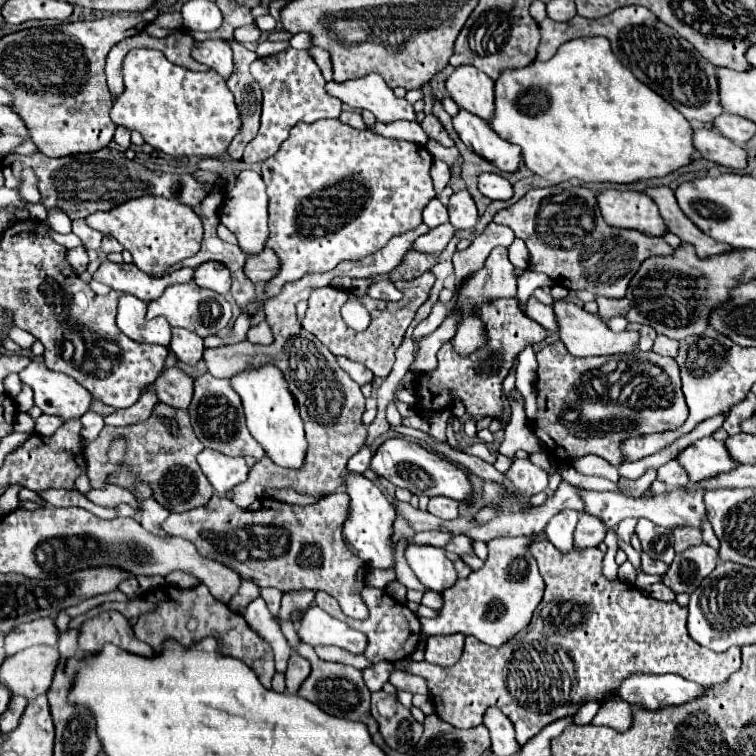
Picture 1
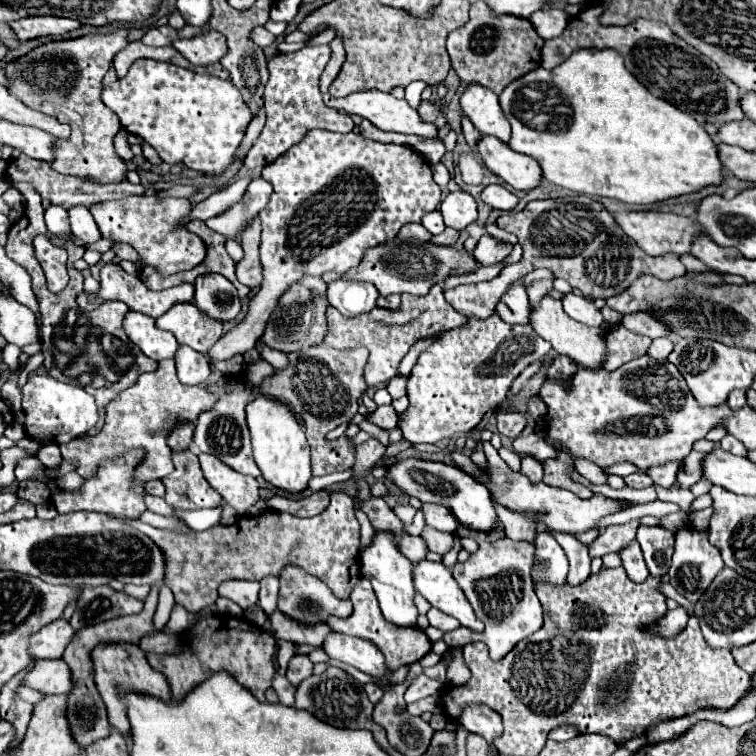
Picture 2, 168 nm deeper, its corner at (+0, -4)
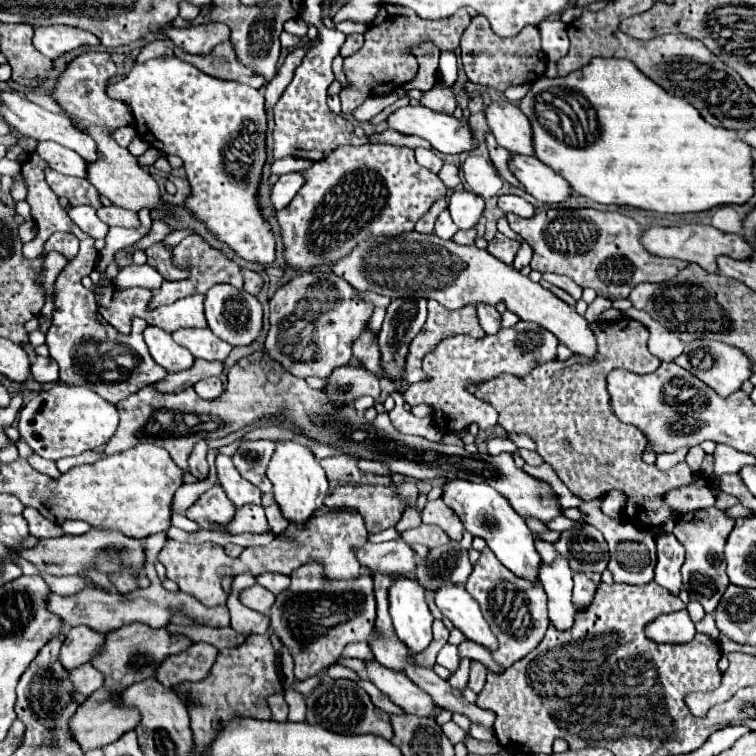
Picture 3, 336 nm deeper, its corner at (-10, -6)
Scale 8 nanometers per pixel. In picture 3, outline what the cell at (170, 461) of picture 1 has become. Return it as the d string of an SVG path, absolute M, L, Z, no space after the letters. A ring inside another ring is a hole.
M216 484L186 510L186 516L202 530L216 530L218 526L228 526L234 518L234 512L236 506L230 504L226 492Z

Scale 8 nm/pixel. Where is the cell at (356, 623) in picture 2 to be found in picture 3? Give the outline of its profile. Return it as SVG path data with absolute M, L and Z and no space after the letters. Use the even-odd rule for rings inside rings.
M446 643L446 646L440 650L438 654L438 664L448 668L450 672L456 672L458 666L460 666L460 654L458 654L458 646L452 646L452 644Z

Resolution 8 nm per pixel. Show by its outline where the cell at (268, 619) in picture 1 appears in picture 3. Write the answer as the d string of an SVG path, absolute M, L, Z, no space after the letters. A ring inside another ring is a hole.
M288 688L286 690L286 702L290 706L290 714L288 714L288 720L290 722L302 722L304 716L306 716L306 704L304 704L304 696L298 694L294 688Z

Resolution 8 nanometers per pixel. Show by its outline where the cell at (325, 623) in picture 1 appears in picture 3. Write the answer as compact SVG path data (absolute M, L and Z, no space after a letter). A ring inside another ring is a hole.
M376 660L366 664L368 668L368 678L396 704L400 706L406 714L416 714L416 716L434 716L434 700L422 692L416 684L410 684L406 676L400 672L390 672L388 668L382 668Z

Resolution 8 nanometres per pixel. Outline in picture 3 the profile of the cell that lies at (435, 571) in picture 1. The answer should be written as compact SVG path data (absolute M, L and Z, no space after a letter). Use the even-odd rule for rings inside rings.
M446 584L446 588L440 588L436 592L436 606L454 624L454 628L466 636L466 640L480 644L488 652L498 648L498 640L482 616L478 602L466 592L464 586Z

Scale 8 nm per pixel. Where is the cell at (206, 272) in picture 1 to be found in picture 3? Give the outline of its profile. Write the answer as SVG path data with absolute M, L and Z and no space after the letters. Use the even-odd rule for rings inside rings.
M216 284L208 290L204 306L208 328L230 346L250 346L262 332L262 306L256 296L248 294L246 290L238 290L228 284Z

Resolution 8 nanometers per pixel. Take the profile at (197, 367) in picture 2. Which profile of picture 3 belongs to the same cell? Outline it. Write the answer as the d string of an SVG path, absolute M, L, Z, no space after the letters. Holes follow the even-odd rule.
M220 378L200 380L198 384L194 384L194 390L196 390L196 394L198 394L200 398L204 398L204 400L214 400L214 398L218 398L218 396L224 392Z

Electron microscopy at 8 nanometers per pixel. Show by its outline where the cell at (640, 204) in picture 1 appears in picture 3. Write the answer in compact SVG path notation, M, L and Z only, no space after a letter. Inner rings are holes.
M684 224L684 226L674 226L674 228L650 228L644 230L642 234L642 244L650 254L664 256L664 258L680 258L686 262L694 262L706 272L716 272L718 256L732 256L736 260L748 260L754 256L754 248L738 234L726 234L716 230L714 226L704 226L704 224Z

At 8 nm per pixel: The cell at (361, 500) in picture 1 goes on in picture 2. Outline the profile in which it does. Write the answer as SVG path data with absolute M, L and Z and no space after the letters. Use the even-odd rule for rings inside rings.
M390 530L374 532L372 542L362 548L360 560L362 560L362 574L372 582L372 588L376 592L384 618L398 626L416 626L418 610L412 602L412 598L414 598L412 562L400 552L396 536Z

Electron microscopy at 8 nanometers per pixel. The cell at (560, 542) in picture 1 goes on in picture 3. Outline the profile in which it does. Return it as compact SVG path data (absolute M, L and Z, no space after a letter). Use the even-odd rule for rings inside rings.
M558 558L554 564L542 564L540 582L548 594L548 618L550 624L564 632L574 624L574 604L572 604L572 570L566 560Z

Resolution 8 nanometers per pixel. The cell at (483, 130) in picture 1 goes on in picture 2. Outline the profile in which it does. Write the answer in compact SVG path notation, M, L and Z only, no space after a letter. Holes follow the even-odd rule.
M484 136L476 142L476 152L480 154L484 166L500 176L506 184L516 190L532 190L538 186L542 174L540 166L532 156L518 154L506 146L506 142L496 136Z

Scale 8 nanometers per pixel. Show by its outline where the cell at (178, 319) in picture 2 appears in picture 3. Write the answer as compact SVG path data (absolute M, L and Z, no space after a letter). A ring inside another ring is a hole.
M186 328L186 330L180 330L180 332L174 332L172 338L188 348L192 352L194 358L202 358L202 360L208 360L208 362L226 362L232 346L218 340L218 336L214 336L208 328Z

